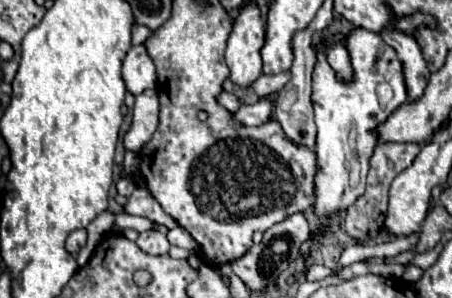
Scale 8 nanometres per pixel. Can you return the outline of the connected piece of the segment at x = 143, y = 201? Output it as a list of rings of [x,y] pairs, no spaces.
[[[135,187],[133,195],[129,197],[129,201],[127,201],[127,205],[125,205],[123,209],[125,209],[125,213],[129,213],[129,215],[147,217],[149,221],[153,221],[153,223],[157,223],[157,225],[163,225],[163,227],[167,227],[167,229],[177,227],[177,221],[171,219],[171,217],[161,209],[161,205],[151,197],[151,193],[149,193],[147,189],[143,189],[143,187]]]

